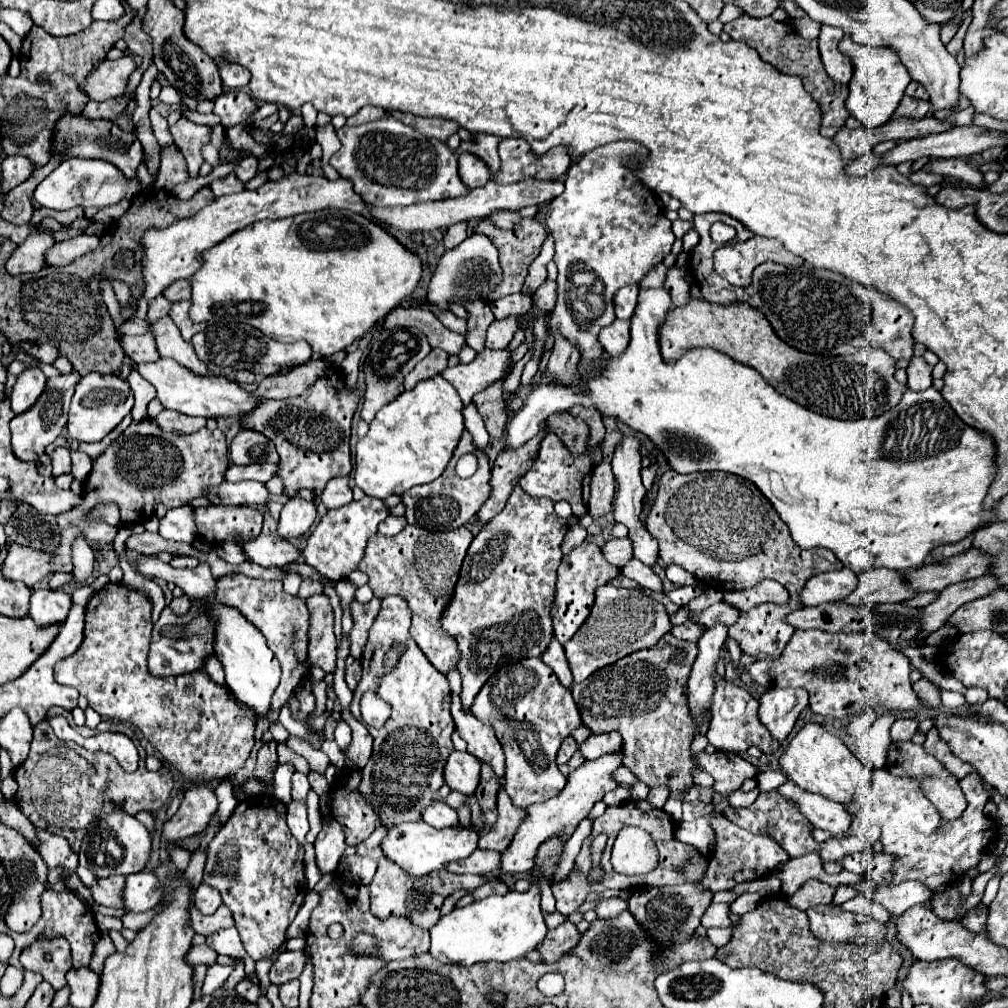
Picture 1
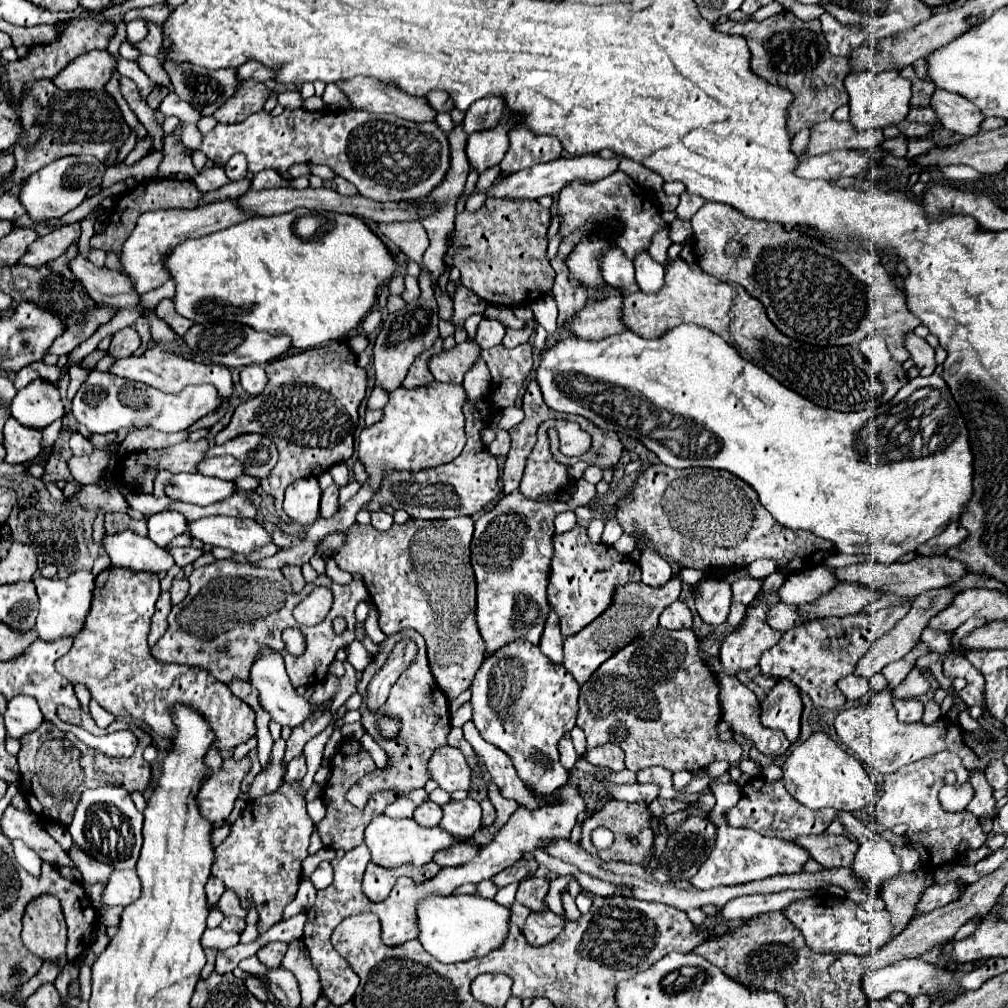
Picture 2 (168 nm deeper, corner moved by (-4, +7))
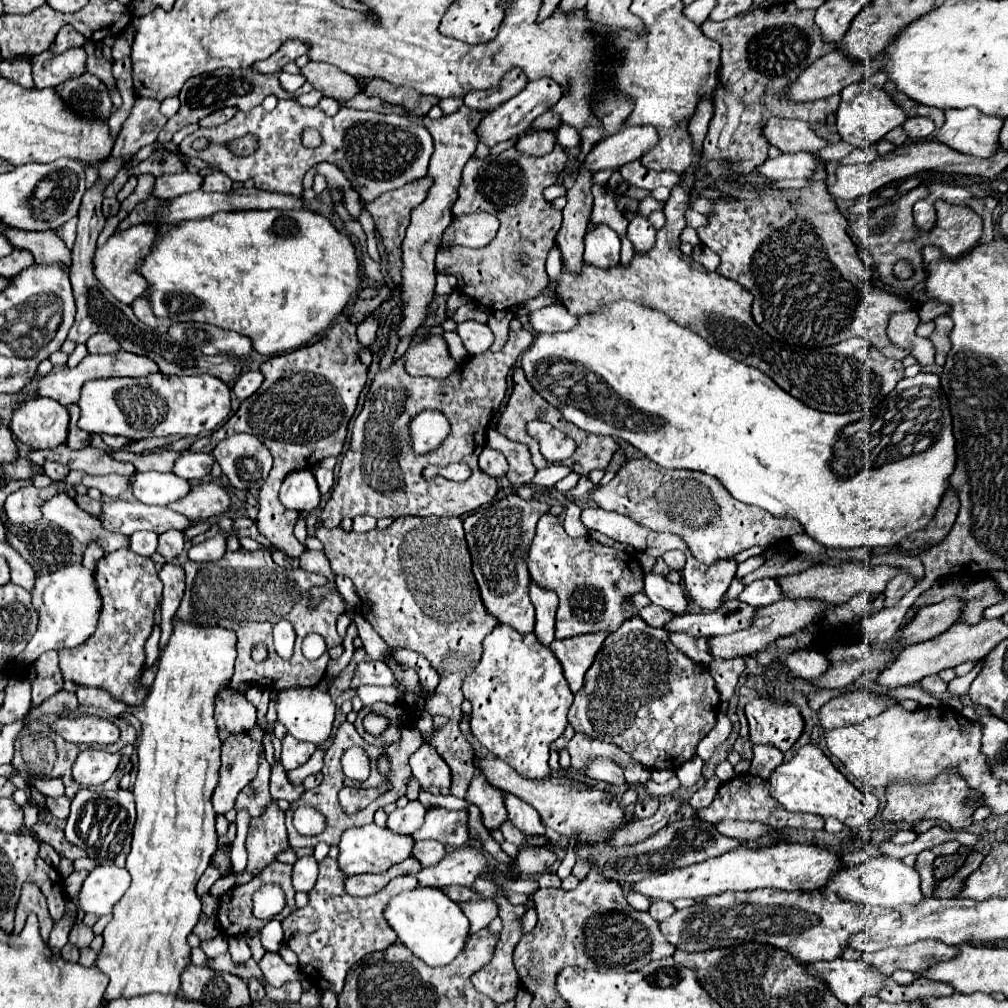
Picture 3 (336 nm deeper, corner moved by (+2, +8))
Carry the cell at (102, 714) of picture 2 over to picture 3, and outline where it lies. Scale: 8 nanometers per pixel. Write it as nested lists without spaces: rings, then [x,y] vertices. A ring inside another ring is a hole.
[[[172,619],[172,635],[168,639],[168,645],[160,651],[156,679],[146,699],[138,707],[116,701],[104,689],[82,685],[76,687],[76,697],[80,705],[100,707],[111,716],[130,713],[142,723],[142,733],[138,737],[136,747],[138,775],[132,789],[138,817],[134,825],[132,851],[126,859],[126,869],[132,875],[132,883],[114,907],[114,917],[104,929],[104,947],[100,951],[98,961],[94,963],[110,979],[106,999],[136,997],[148,993],[178,993],[180,975],[190,963],[190,947],[186,943],[186,937],[192,933],[202,913],[200,899],[196,895],[196,883],[210,865],[214,851],[218,849],[212,793],[218,785],[222,741],[218,737],[218,725],[214,719],[214,703],[218,693],[230,687],[236,659],[236,643],[238,637],[230,629],[200,627],[188,621]]]

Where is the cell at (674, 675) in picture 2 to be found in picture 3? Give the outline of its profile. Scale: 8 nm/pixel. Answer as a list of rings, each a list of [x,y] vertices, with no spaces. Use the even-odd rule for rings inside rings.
[[[640,617],[624,621],[614,633],[610,633],[604,639],[592,667],[586,671],[584,687],[574,695],[574,703],[568,711],[568,723],[574,727],[574,731],[622,747],[632,755],[632,759],[648,769],[676,771],[684,761],[696,755],[696,745],[714,727],[720,695],[708,669],[690,661],[682,651],[678,651],[668,641],[668,635],[670,633],[660,627],[648,627]]]

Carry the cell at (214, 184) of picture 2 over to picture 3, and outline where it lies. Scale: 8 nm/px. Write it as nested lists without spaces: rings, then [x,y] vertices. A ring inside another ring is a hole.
[[[188,171],[160,175],[160,177],[156,177],[152,195],[158,199],[172,199],[180,193],[190,193],[190,191],[200,189],[200,183],[202,183],[202,175],[192,175]]]

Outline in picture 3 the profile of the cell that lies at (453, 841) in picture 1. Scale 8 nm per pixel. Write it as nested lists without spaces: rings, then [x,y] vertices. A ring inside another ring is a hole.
[[[376,823],[354,827],[342,833],[338,843],[338,867],[346,877],[360,875],[360,873],[382,873],[388,867],[404,861],[410,857],[412,851],[412,837],[410,835],[396,835],[388,831],[388,827],[378,827]]]

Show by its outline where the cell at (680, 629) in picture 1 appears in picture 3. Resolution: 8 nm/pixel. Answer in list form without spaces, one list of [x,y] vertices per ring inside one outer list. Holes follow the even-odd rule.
[[[648,605],[640,611],[640,617],[650,625],[650,627],[662,627],[668,619],[672,619],[674,615],[670,611],[664,611],[662,607],[656,607],[656,605]]]

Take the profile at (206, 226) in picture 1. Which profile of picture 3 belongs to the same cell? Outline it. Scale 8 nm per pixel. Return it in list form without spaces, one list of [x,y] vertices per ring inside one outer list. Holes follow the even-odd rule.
[[[134,225],[126,231],[116,231],[114,237],[110,237],[104,245],[96,247],[96,253],[92,257],[92,265],[94,265],[94,277],[120,301],[130,305],[132,299],[140,297],[146,291],[146,283],[144,279],[140,279],[136,275],[136,267],[140,265],[140,259],[150,251],[152,243],[156,239],[156,227],[152,225]]]

